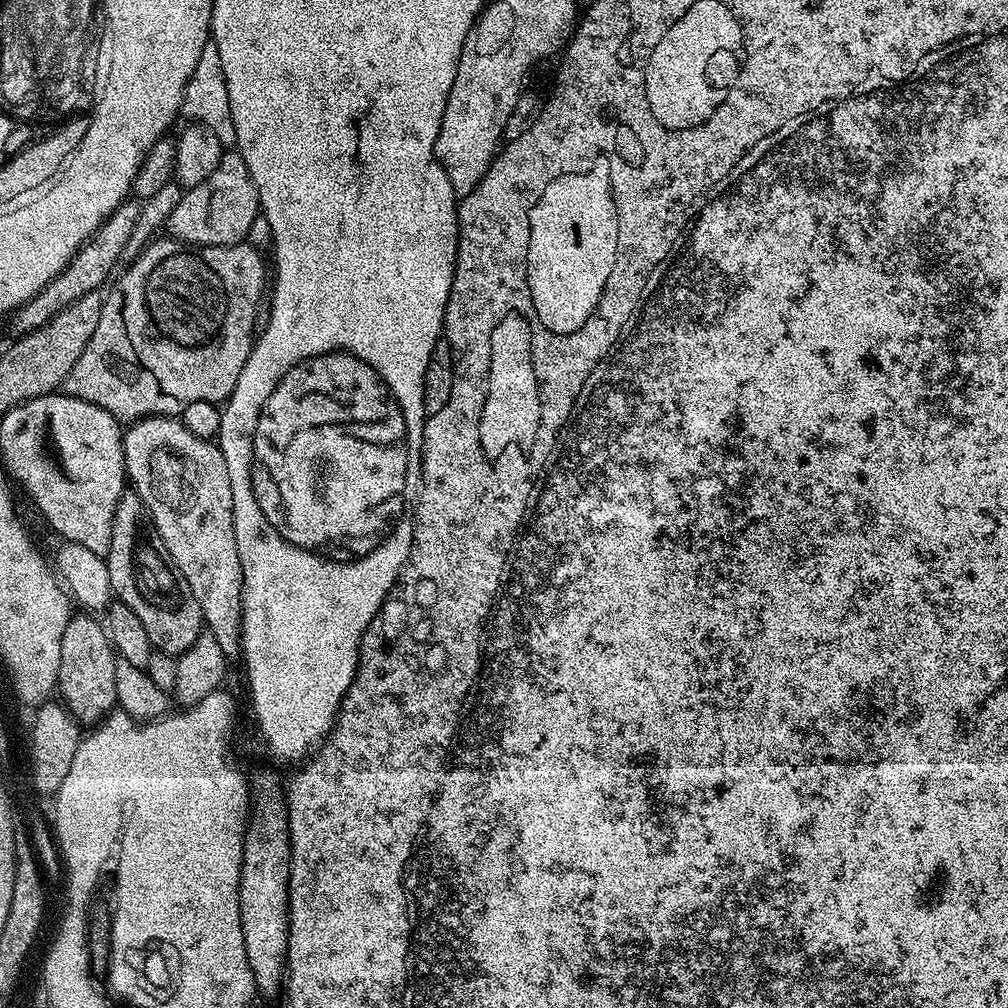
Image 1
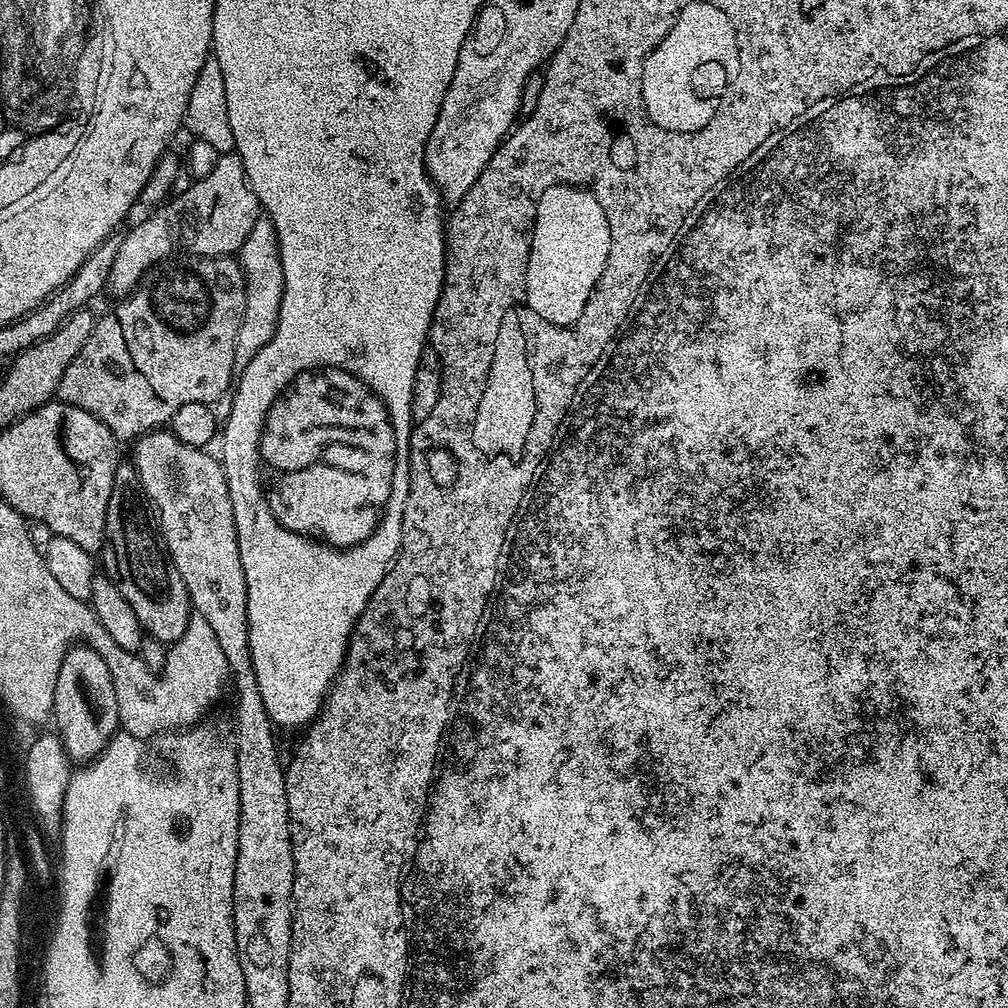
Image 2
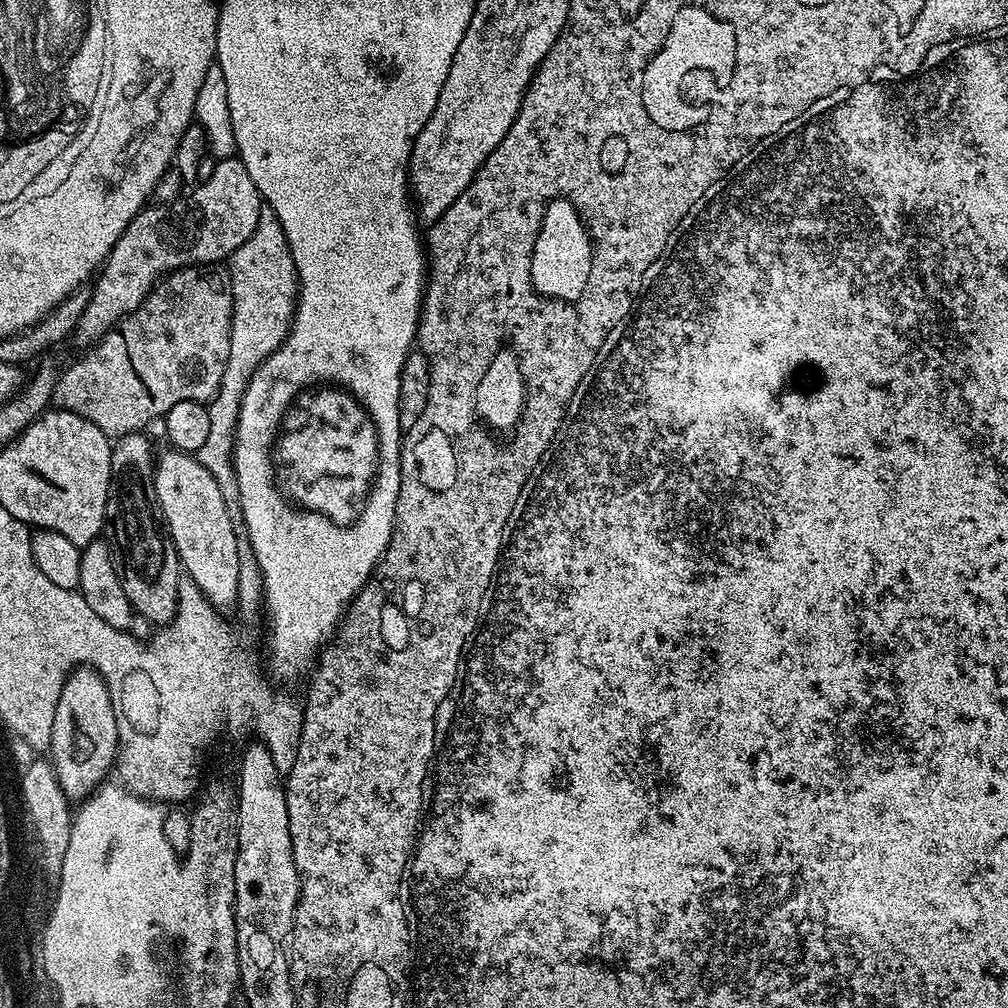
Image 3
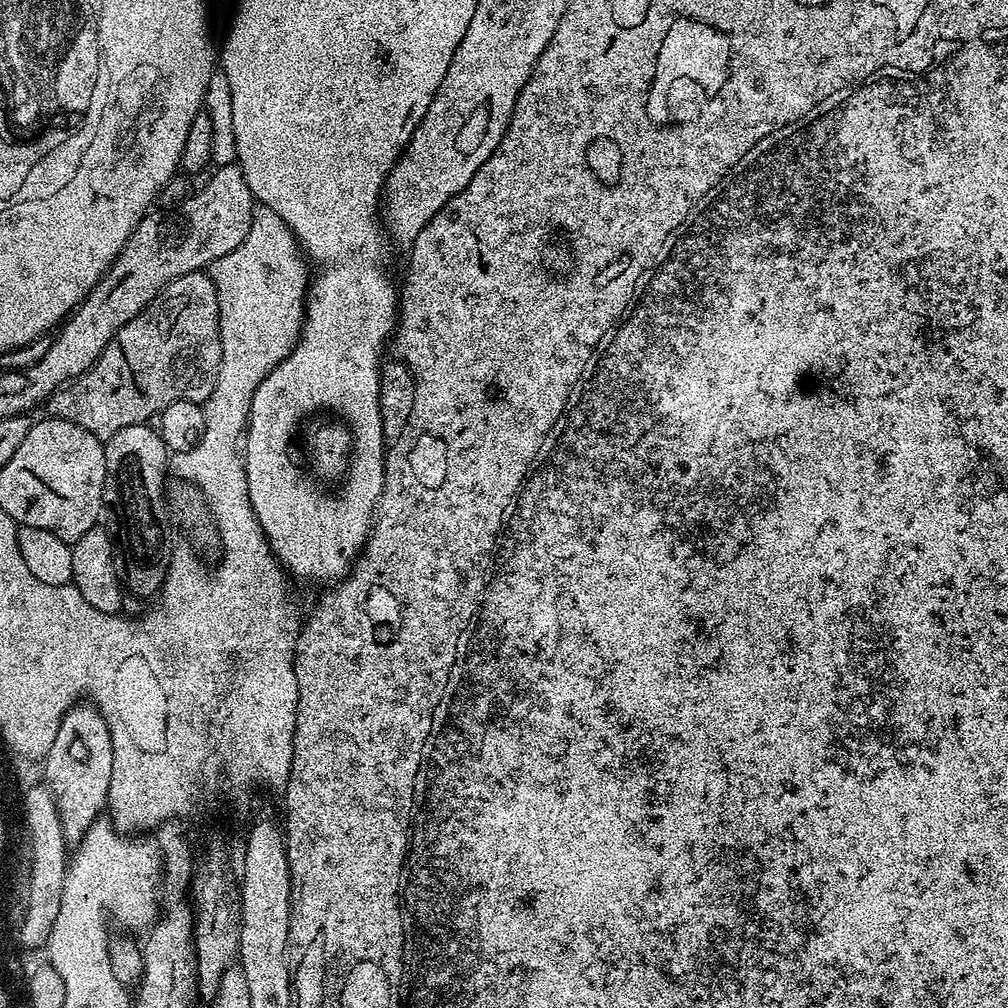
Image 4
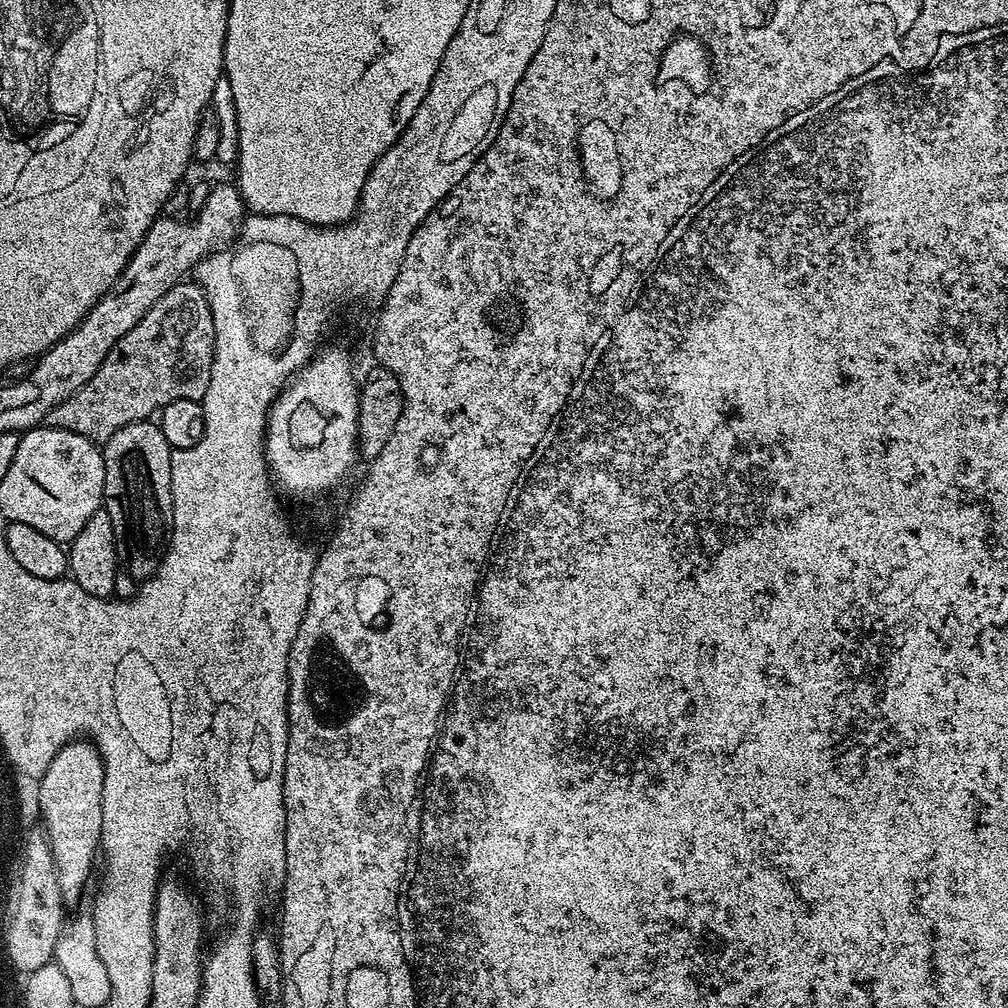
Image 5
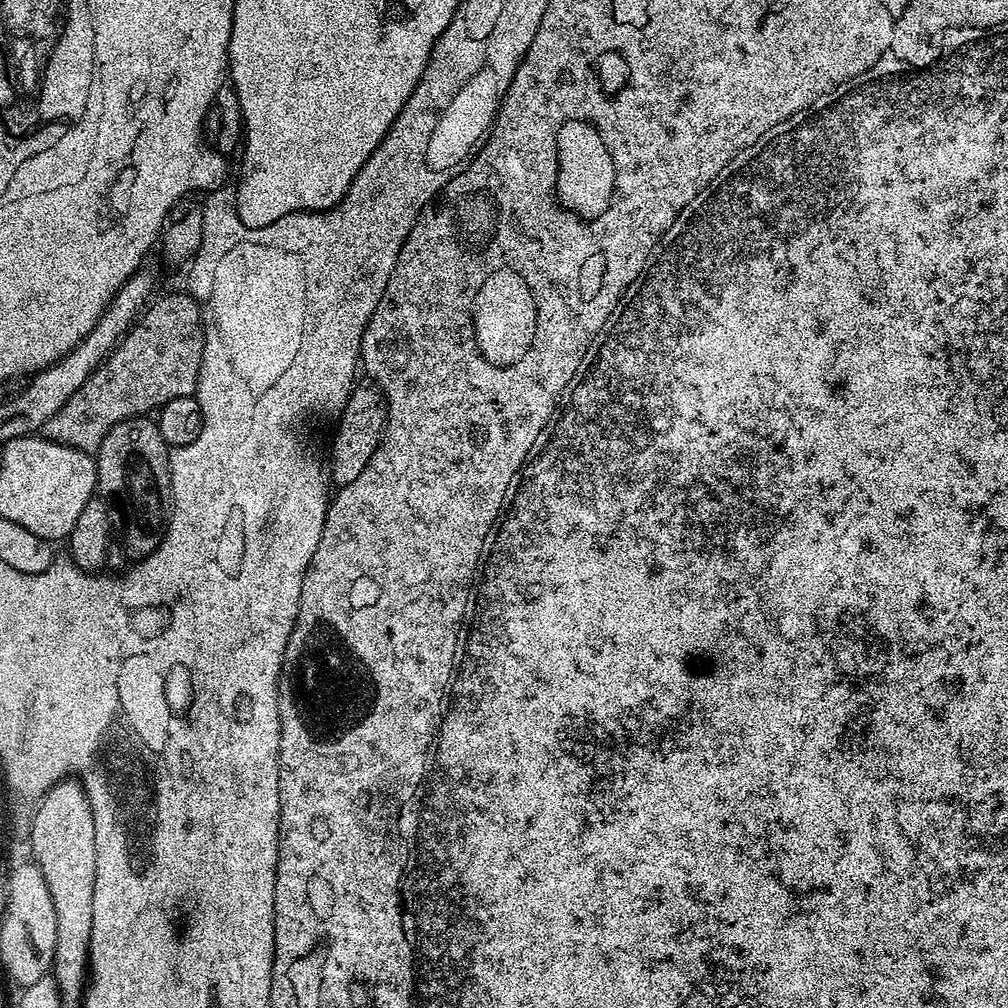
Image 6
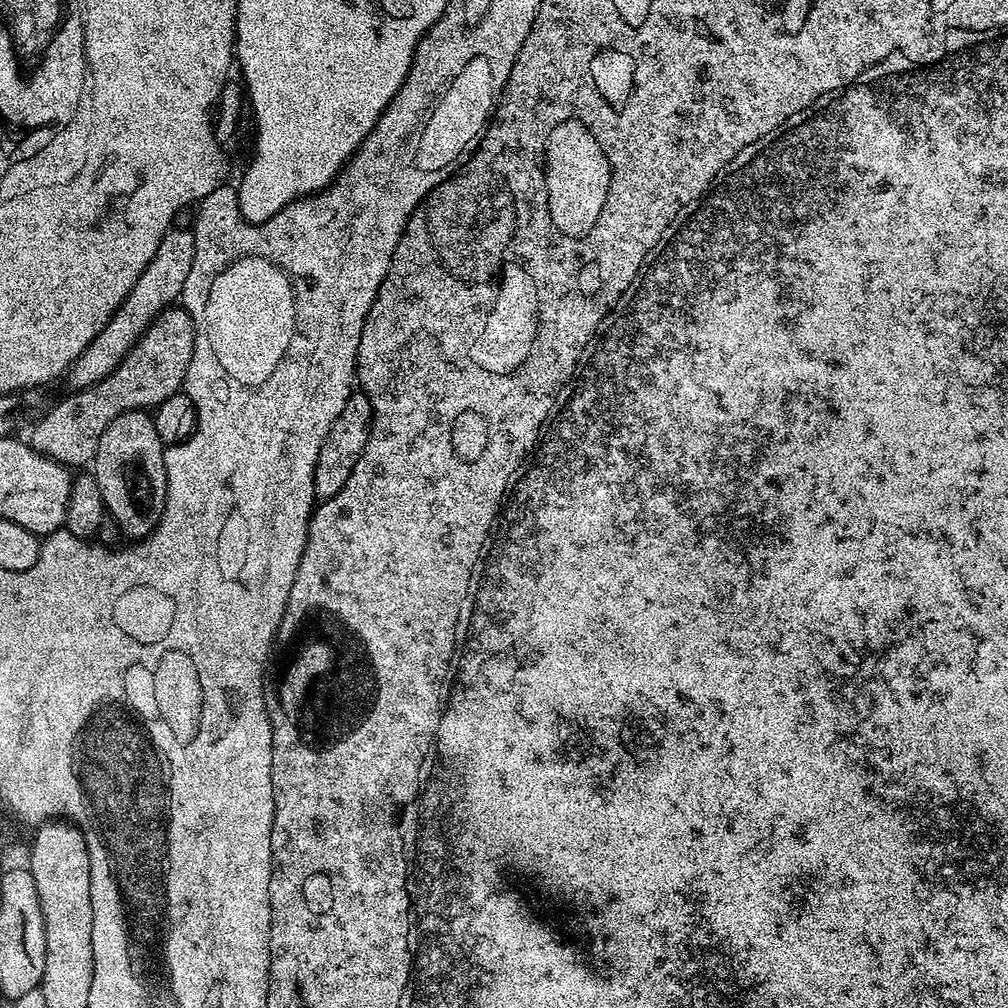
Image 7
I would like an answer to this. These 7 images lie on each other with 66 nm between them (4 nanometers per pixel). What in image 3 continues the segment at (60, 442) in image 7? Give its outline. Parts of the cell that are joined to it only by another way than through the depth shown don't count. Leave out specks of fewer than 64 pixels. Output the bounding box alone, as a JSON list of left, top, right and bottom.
[51,266,232,438]

